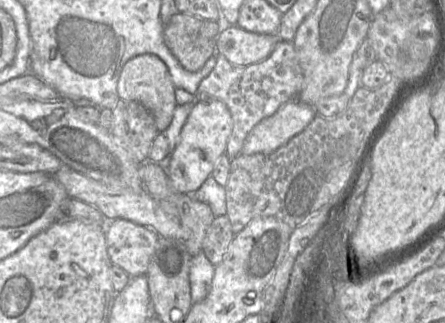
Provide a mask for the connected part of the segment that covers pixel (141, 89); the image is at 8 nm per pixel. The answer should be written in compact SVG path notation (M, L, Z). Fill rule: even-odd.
M141 54L128 60L123 66L117 82L119 98L143 104L151 112L159 132L164 132L172 122L177 106L175 89L167 66L155 54Z

